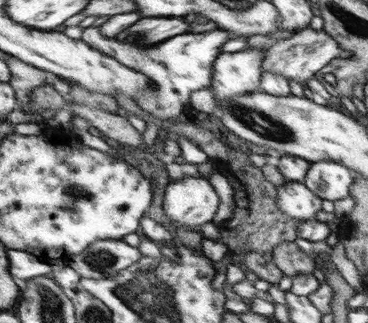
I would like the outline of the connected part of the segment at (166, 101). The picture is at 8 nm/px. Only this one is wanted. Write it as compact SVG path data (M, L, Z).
M89 26L83 30L81 39L93 48L114 56L120 63L147 75L153 81L153 85L137 97L136 103L140 104L142 109L151 112L154 118L179 121L184 113L184 105L190 101L190 95L213 82L215 62L223 53L223 45L230 40L230 35L231 32L219 27L204 33L184 33L154 47L144 48L136 47L125 40L120 42L114 37L106 37L98 27Z

